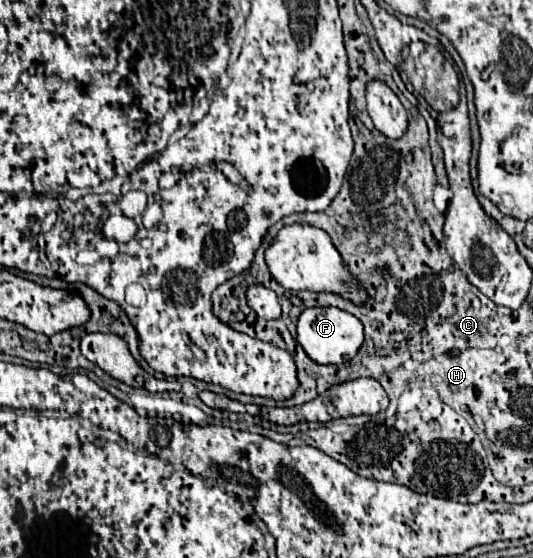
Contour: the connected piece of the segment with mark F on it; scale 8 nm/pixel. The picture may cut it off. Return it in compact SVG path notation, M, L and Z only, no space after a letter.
M306 308L298 318L298 336L296 340L304 348L304 352L318 364L342 364L356 356L358 348L364 342L362 322L340 308Z

